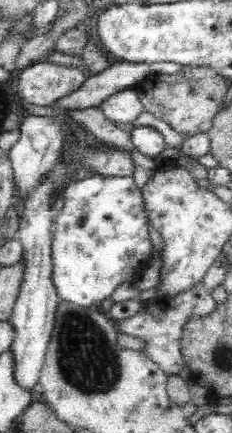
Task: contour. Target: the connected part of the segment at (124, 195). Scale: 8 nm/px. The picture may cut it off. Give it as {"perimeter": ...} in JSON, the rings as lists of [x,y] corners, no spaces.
{"perimeter":[[[90,175],[88,179],[68,185],[68,189],[62,191],[62,199],[64,209],[58,217],[54,217],[52,279],[62,301],[90,309],[92,303],[108,299],[122,281],[138,281],[142,277],[142,269],[148,267],[154,247],[148,235],[150,217],[146,217],[146,201],[142,201],[142,191],[138,191],[132,177],[102,175]]]}

